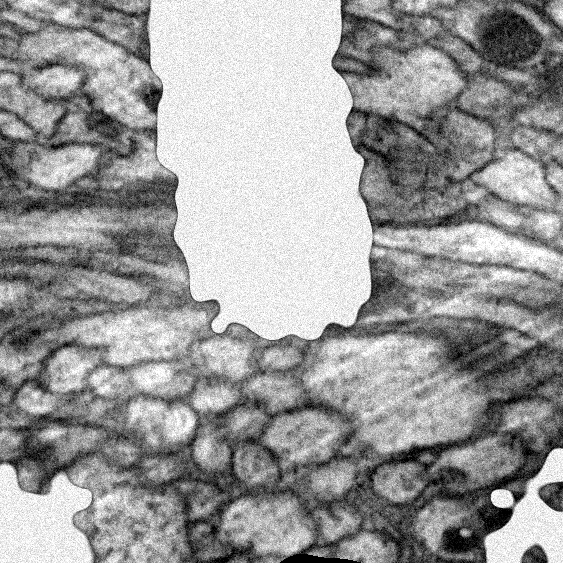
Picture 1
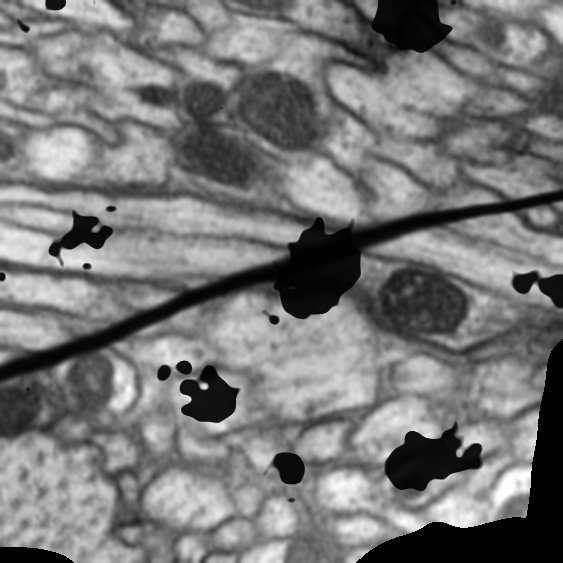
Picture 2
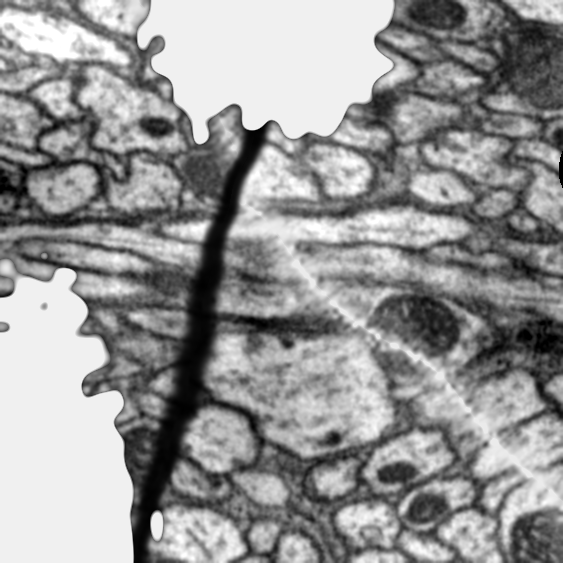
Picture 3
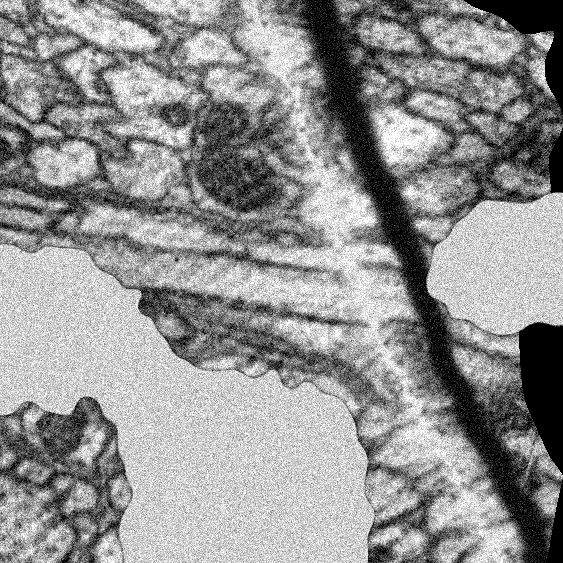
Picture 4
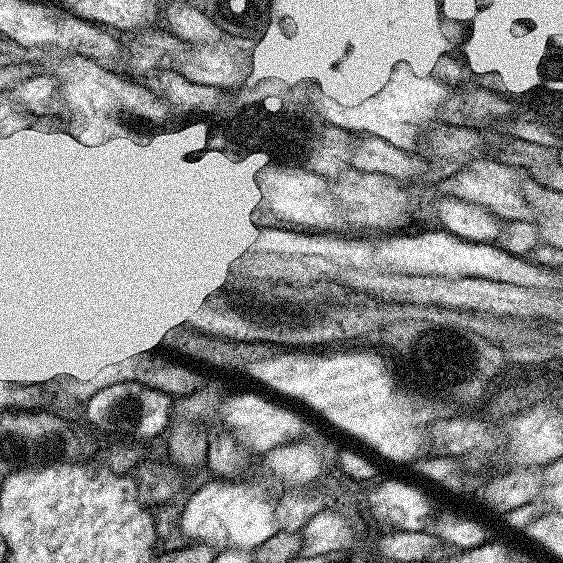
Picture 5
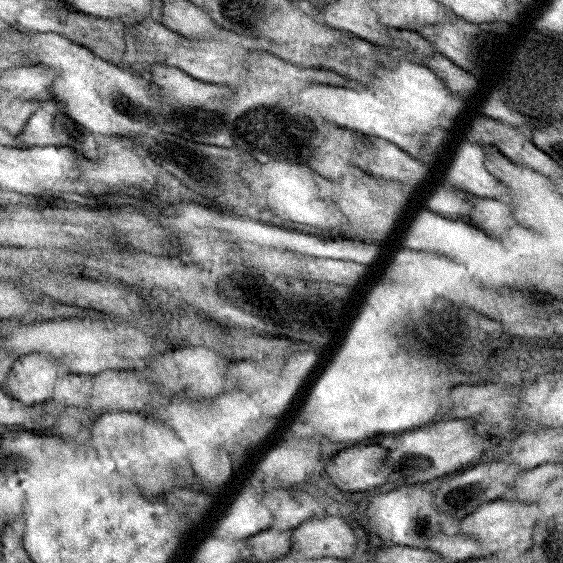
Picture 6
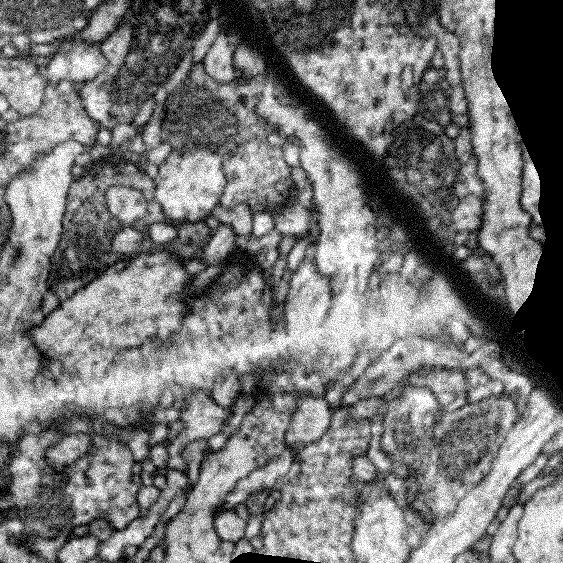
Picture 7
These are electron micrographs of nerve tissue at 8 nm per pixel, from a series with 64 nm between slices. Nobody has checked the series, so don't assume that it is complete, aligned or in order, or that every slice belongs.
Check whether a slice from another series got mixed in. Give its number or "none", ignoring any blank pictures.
7

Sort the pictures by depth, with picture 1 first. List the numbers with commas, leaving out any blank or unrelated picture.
1, 6, 5, 3, 2, 4

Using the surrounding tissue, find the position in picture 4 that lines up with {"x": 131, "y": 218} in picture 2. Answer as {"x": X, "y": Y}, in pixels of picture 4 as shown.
{"x": 119, "y": 226}

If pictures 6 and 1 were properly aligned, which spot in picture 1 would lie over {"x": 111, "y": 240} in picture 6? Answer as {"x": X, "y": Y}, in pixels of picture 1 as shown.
{"x": 145, "y": 236}

